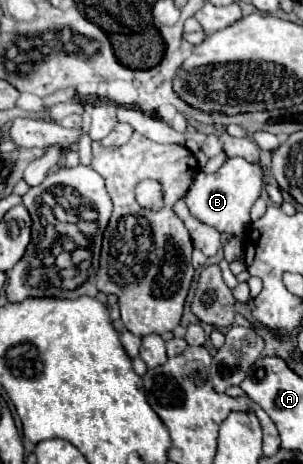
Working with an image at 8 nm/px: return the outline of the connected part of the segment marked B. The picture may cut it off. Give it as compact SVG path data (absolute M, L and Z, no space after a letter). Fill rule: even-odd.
M228 158L222 168L214 174L198 172L192 188L184 196L194 218L218 228L220 232L244 236L250 224L250 208L264 188L264 172L260 164L248 162L246 158Z

